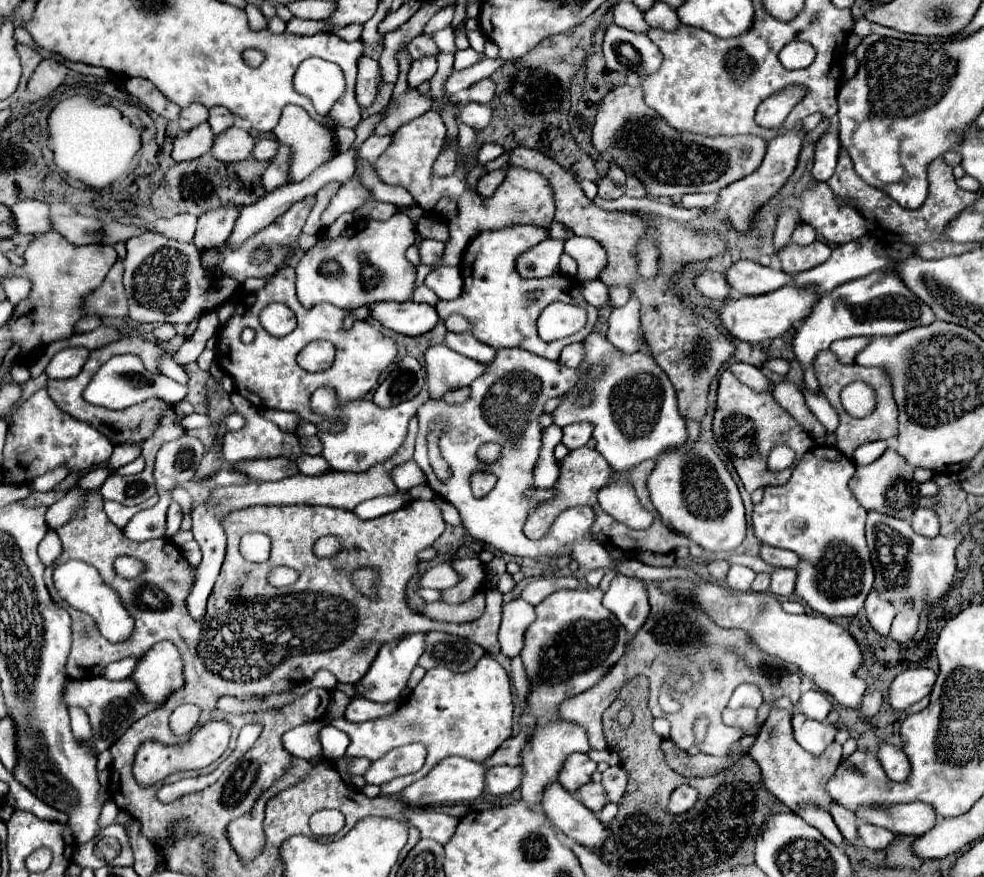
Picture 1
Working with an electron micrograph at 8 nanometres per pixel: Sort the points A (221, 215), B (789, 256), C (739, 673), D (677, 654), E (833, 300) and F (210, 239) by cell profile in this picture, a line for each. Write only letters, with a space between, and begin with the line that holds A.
A F
B
C D
E

